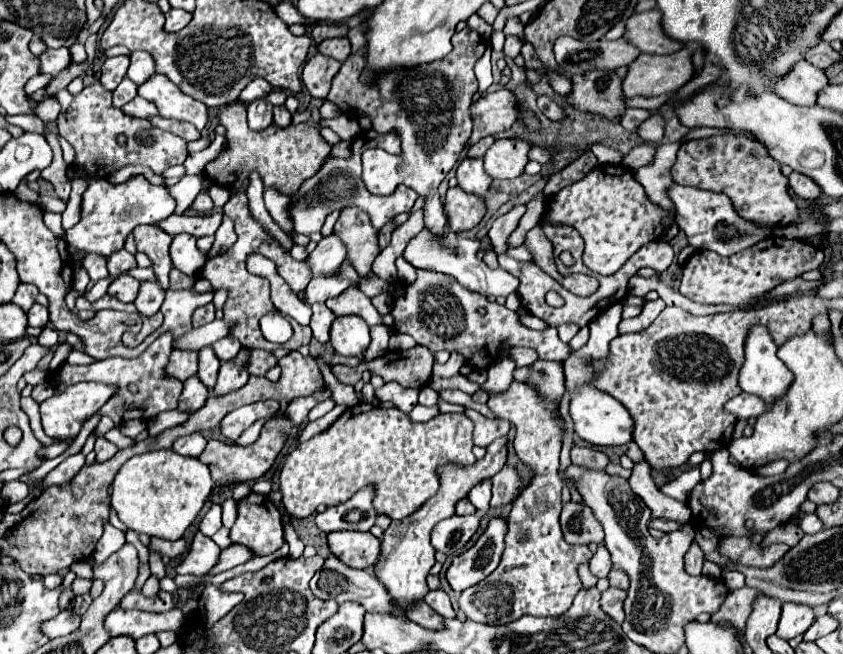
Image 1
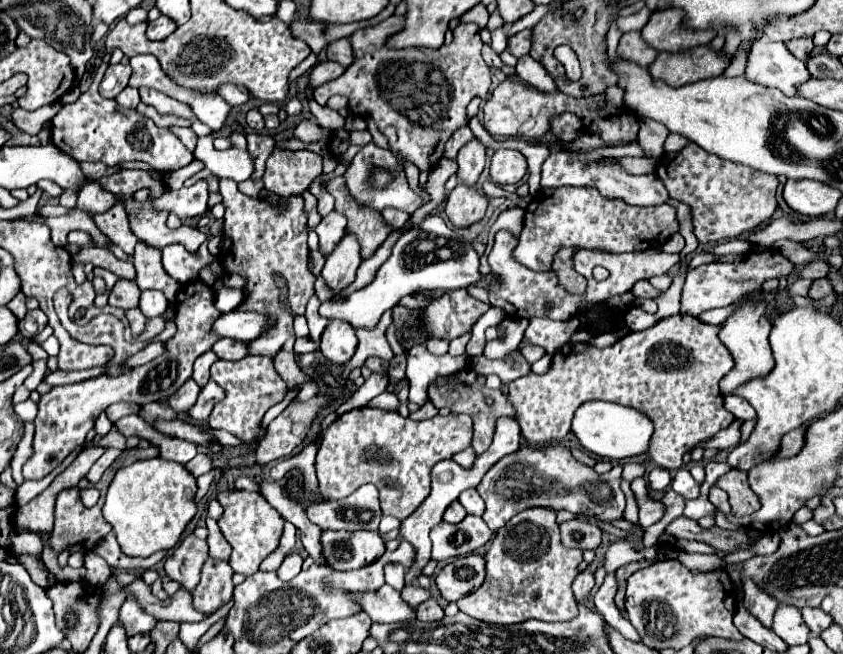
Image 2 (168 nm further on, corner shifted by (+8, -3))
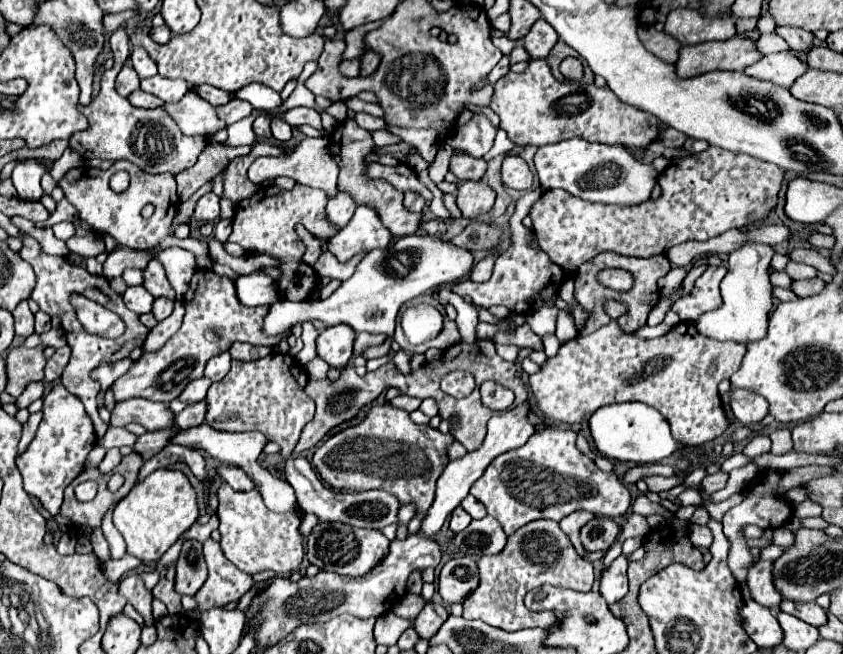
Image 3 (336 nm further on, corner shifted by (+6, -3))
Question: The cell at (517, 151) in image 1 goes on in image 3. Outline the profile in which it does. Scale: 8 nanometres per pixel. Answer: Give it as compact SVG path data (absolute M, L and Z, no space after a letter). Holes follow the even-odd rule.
M507 155L501 167L501 181L505 183L505 187L525 191L533 185L533 173L519 155Z

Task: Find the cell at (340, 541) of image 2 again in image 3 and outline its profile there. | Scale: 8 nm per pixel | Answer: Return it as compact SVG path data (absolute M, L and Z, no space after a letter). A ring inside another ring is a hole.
M325 523L307 537L307 559L321 571L333 571L347 577L359 577L371 571L389 553L389 539L375 529L353 529L343 523Z

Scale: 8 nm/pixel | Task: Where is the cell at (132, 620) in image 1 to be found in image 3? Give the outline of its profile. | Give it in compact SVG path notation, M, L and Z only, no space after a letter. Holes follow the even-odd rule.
M129 575L129 577L125 577L121 581L121 587L119 589L121 589L119 593L123 593L127 597L127 601L145 617L147 625L151 625L153 623L153 615L151 615L153 595L151 595L151 591L145 589L143 581L137 575Z

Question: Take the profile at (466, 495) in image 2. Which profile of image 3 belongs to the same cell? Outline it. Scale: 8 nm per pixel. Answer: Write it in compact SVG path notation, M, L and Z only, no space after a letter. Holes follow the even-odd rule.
M467 495L467 497L463 499L461 507L463 507L463 509L465 509L473 519L483 519L483 517L487 515L485 505L483 505L483 503L479 503L479 501L475 501L475 497L471 497L471 495Z

